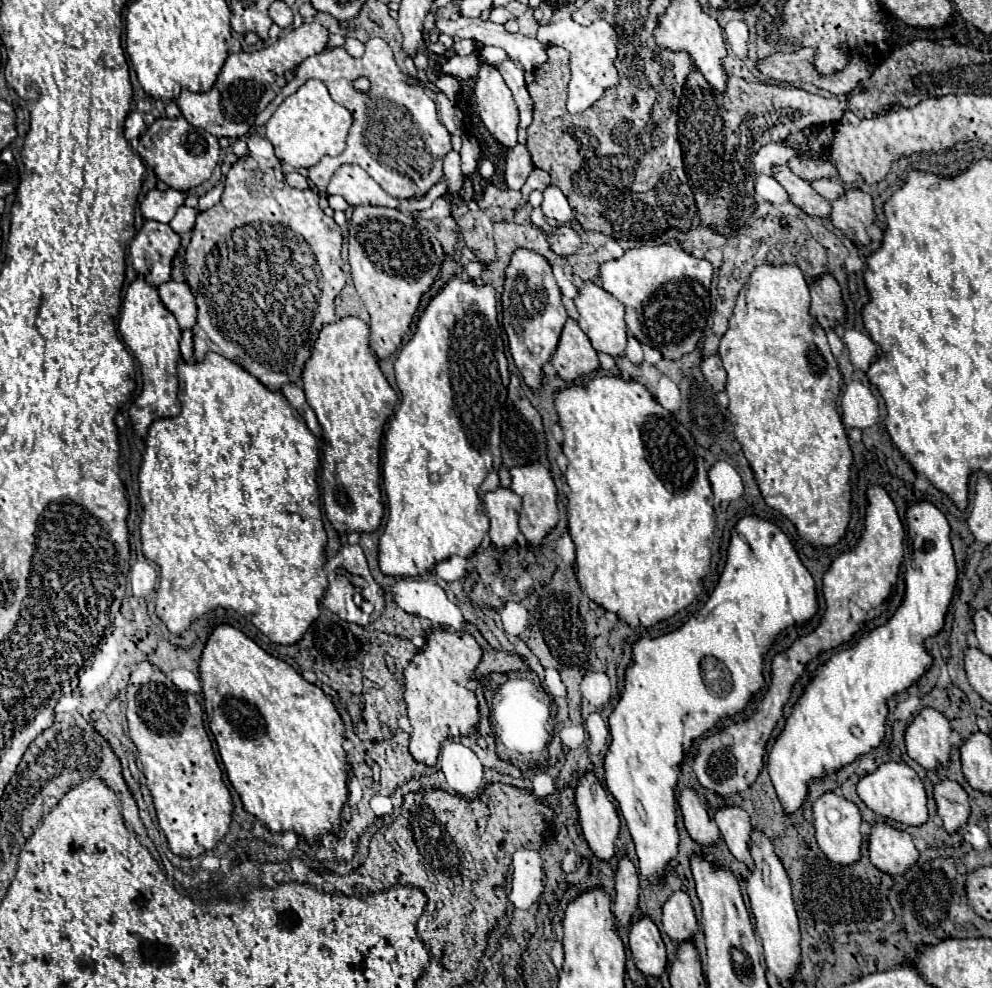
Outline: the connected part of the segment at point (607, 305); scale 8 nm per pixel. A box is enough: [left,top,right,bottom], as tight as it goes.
[575,280,627,356]

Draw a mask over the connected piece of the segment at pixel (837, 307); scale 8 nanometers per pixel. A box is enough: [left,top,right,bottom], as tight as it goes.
[809,272,845,330]

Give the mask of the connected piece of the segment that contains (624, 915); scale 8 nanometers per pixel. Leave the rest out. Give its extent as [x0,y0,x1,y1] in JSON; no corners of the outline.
[613,856,639,926]

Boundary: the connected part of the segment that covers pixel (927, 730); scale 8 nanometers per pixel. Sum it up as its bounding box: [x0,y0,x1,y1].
[905,708,951,770]

